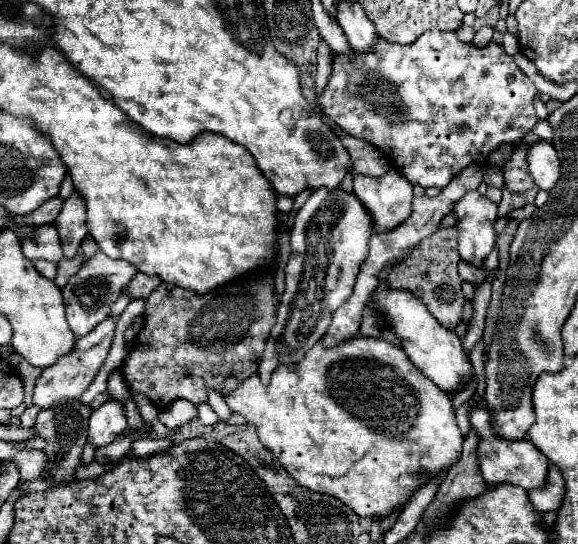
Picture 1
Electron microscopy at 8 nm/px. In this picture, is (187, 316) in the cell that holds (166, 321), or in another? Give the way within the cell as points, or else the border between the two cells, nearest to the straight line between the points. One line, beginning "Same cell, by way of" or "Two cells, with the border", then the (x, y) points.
Same cell, by way of (176, 321)

